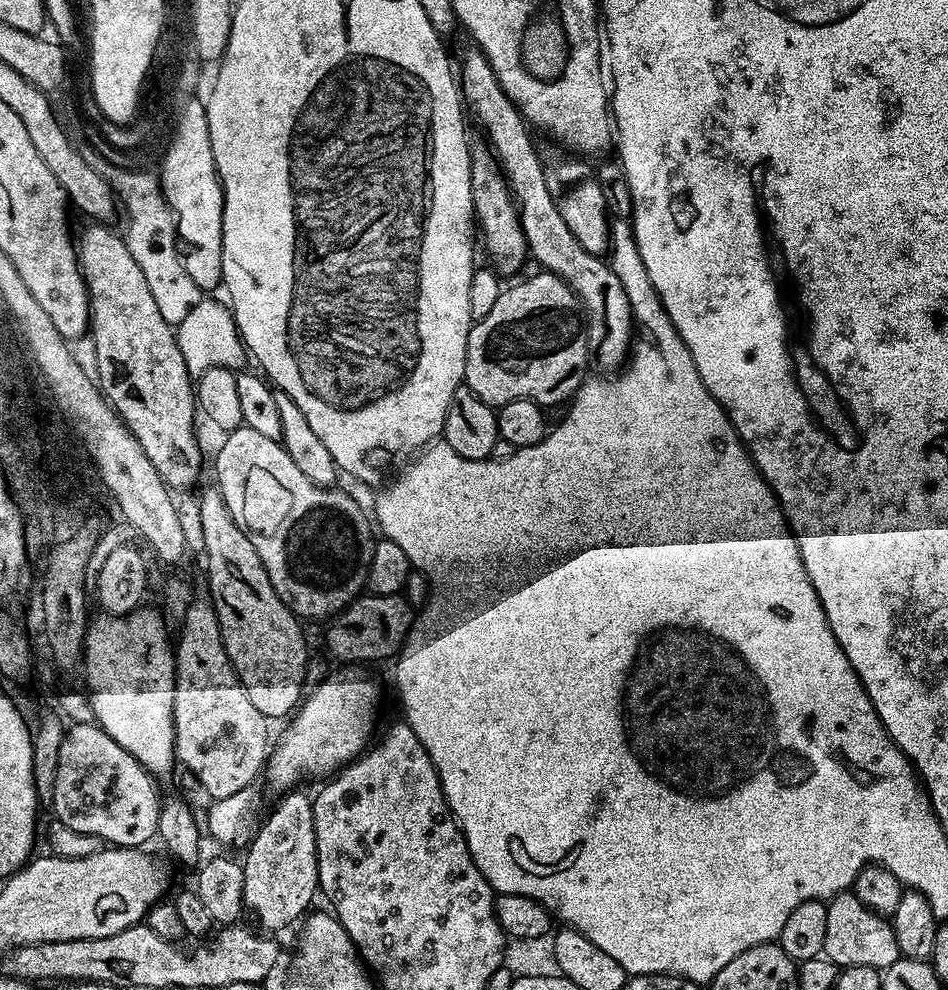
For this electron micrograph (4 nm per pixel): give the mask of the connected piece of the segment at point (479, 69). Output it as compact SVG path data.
M469 47L469 52L458 60L458 83L460 86L460 95L462 103L466 109L467 115L472 116L478 123L484 127L487 143L496 158L500 162L500 168L504 171L504 176L508 179L508 186L512 189L512 194L516 198L516 206L520 210L520 225L524 230L524 237L528 243L528 250L531 259L536 259L540 263L539 267L545 272L553 272L575 290L577 298L581 305L586 309L586 327L588 330L588 354L597 373L612 374L617 371L627 361L634 339L634 325L632 323L632 307L630 298L626 298L626 290L622 290L622 282L618 282L618 274L614 274L607 259L587 253L582 248L578 239L574 238L570 229L566 226L565 219L559 214L557 197L553 189L547 182L544 174L544 165L541 159L541 153L538 148L532 145L533 133L526 123L520 111L513 104L512 99L505 94L494 70L490 66L488 59L480 53L479 48Z

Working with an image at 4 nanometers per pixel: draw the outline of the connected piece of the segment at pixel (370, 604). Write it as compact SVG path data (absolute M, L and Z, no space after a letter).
M361 594L327 625L328 652L336 660L348 660L344 662L395 657L412 631L413 619L413 605L409 604L403 595Z

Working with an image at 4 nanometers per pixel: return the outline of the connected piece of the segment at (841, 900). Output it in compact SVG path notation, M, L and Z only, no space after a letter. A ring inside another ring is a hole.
M851 890L840 892L827 901L826 942L823 955L837 966L870 966L877 970L888 968L901 959L900 947L892 933L891 923L885 917L872 912L858 900Z

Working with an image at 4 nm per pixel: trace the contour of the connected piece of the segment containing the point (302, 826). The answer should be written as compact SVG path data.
M302 788L286 792L270 816L256 830L243 859L243 898L247 909L254 910L263 928L275 932L280 928L297 923L308 910L314 896L319 891L319 872L317 870L317 840L314 834L313 797L302 791Z

